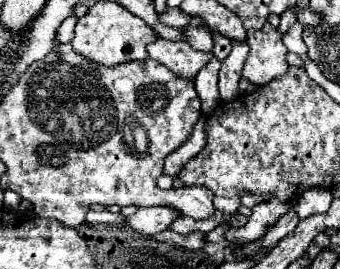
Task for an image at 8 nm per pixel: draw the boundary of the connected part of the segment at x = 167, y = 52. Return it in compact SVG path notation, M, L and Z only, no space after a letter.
M160 38L158 42L152 42L148 46L148 56L158 60L160 64L168 66L170 70L176 70L182 76L194 78L200 68L204 68L210 58L214 56L212 52L198 52L186 42L172 42Z

